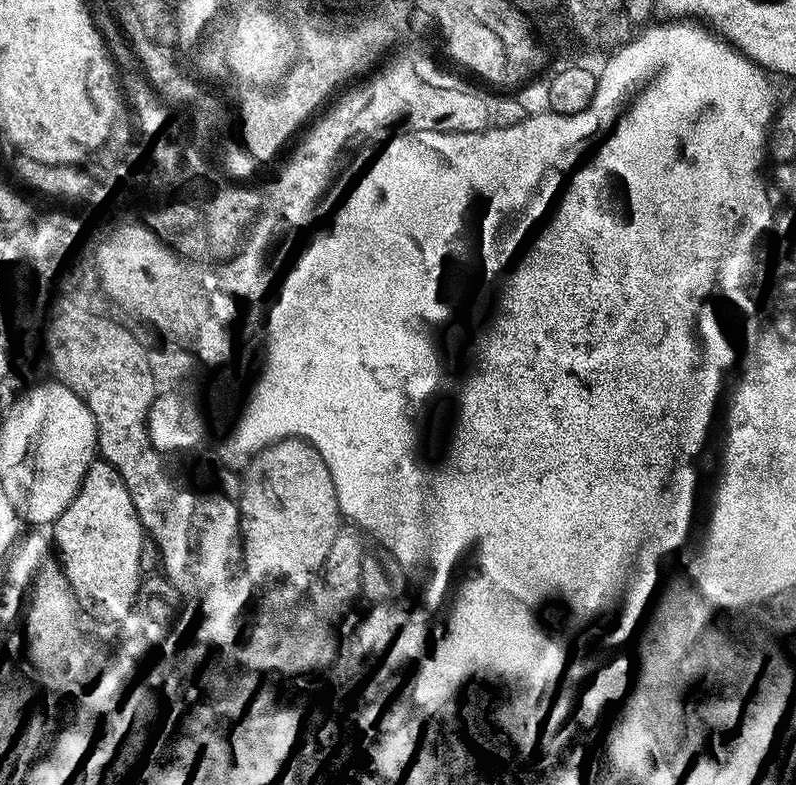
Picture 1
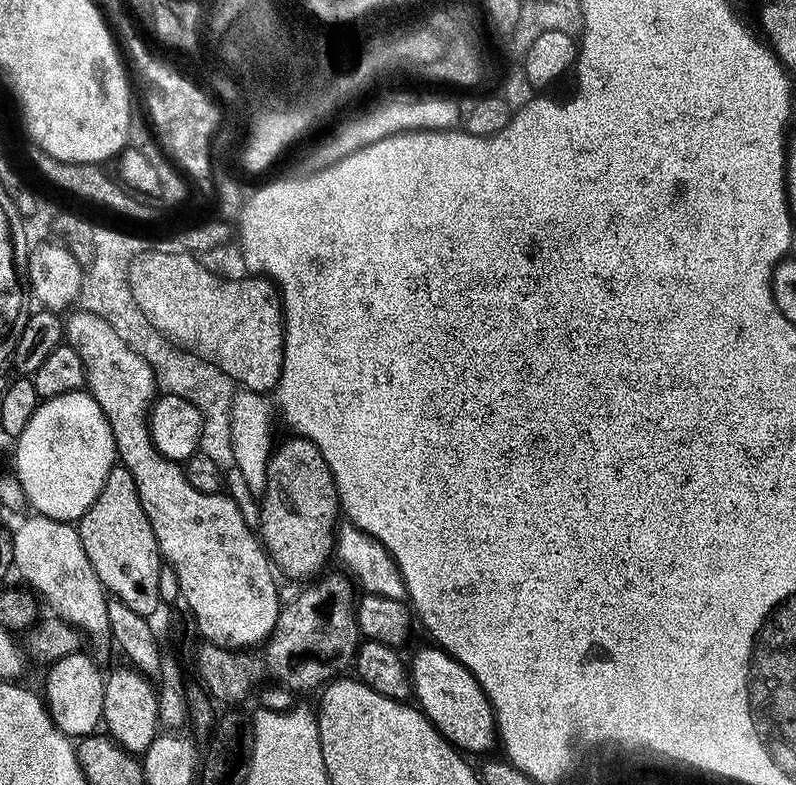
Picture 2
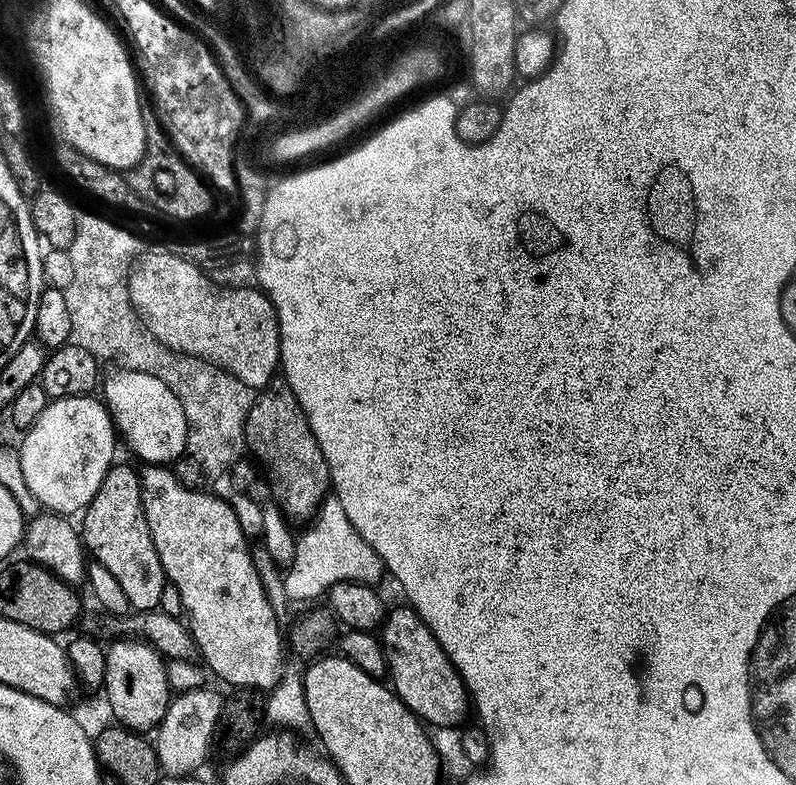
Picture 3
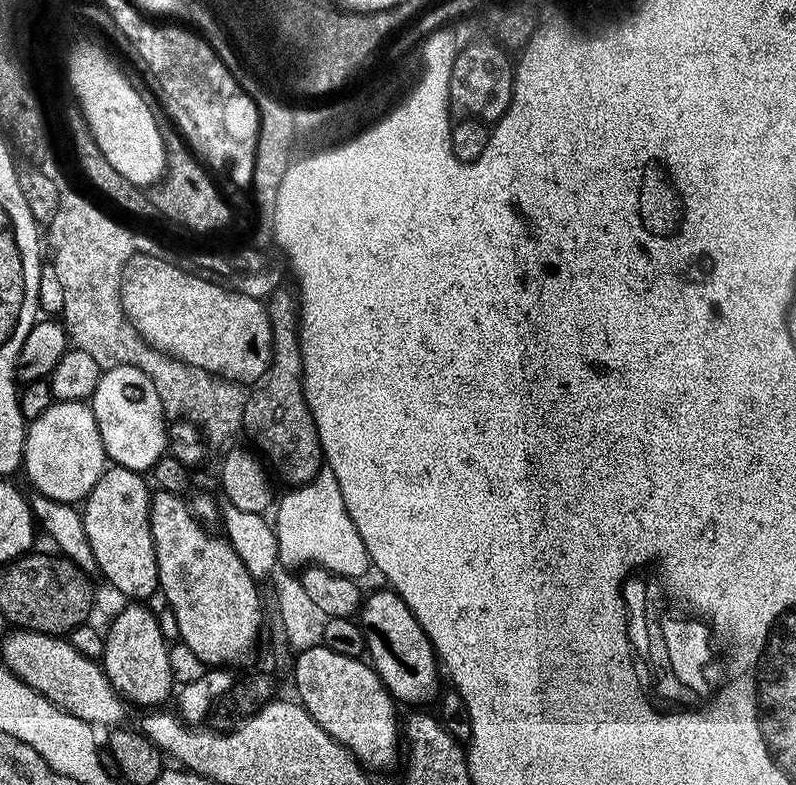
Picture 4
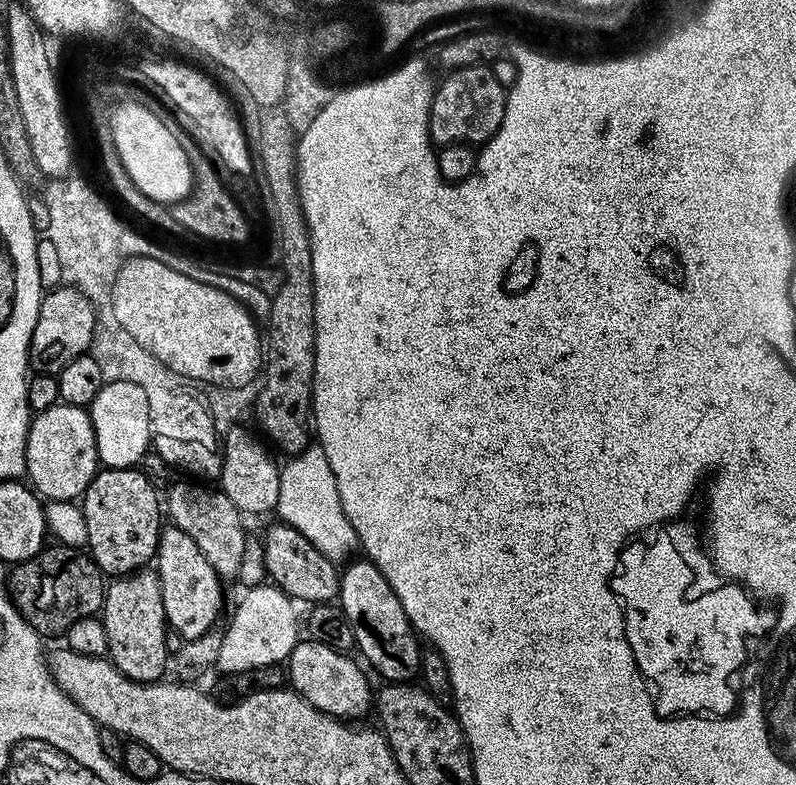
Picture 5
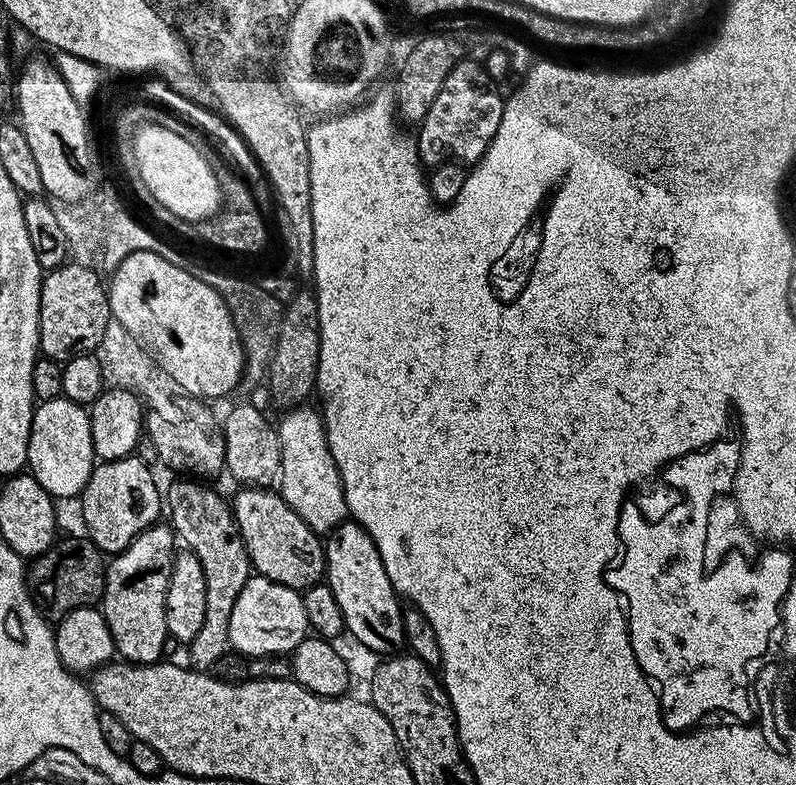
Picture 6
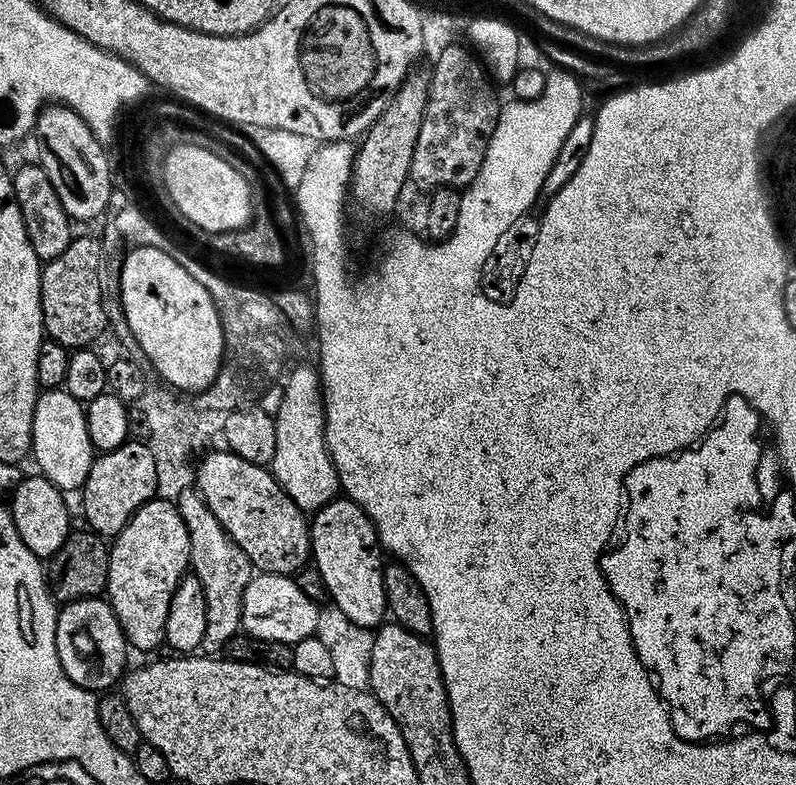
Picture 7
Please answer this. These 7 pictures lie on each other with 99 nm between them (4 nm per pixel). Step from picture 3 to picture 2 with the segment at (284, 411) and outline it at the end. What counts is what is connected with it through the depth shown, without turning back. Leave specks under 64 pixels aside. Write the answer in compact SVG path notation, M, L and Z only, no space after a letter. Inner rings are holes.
M303 438L292 439L296 440L277 443L268 460L266 490L258 504L258 536L279 571L281 568L288 576L308 576L333 553L334 533L342 513L332 471L318 446Z

